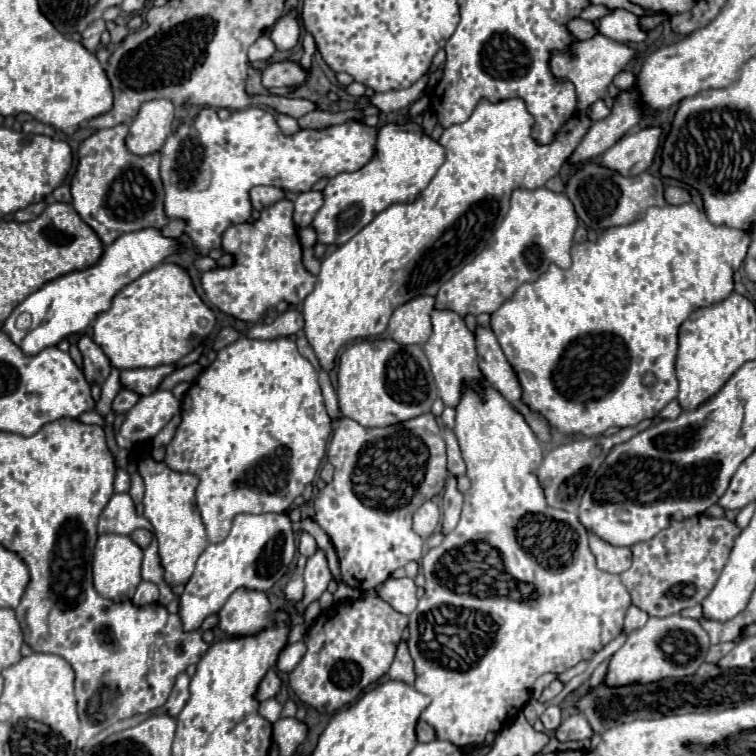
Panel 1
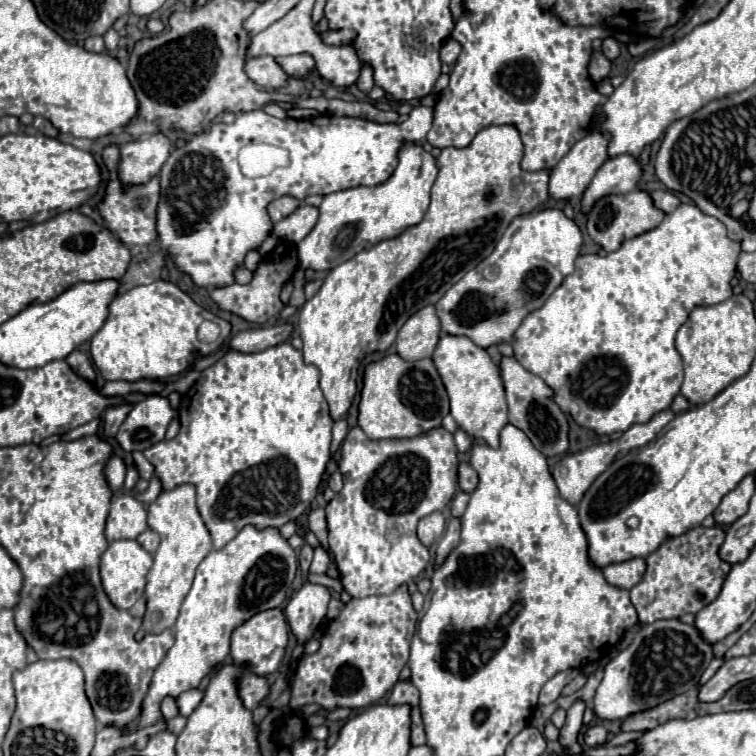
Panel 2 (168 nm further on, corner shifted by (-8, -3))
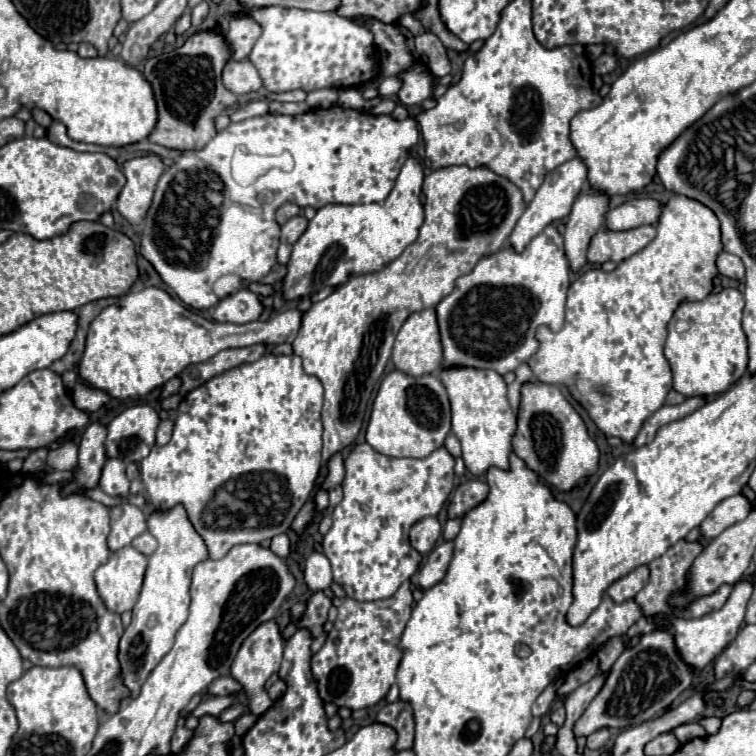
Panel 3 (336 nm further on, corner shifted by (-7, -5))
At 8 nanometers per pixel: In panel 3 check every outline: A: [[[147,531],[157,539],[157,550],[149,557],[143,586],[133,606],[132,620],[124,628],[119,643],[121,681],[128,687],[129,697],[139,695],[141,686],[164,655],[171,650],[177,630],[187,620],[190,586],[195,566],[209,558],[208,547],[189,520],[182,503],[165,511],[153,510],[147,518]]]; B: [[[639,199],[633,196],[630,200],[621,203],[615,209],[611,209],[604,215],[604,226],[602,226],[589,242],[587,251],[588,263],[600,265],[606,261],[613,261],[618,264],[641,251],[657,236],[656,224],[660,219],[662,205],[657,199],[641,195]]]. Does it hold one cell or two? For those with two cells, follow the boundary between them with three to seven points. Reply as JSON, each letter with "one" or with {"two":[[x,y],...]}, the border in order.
{"A":"one","B":{"two":[[654,225],[642,224],[625,230],[612,230],[604,226]]}}

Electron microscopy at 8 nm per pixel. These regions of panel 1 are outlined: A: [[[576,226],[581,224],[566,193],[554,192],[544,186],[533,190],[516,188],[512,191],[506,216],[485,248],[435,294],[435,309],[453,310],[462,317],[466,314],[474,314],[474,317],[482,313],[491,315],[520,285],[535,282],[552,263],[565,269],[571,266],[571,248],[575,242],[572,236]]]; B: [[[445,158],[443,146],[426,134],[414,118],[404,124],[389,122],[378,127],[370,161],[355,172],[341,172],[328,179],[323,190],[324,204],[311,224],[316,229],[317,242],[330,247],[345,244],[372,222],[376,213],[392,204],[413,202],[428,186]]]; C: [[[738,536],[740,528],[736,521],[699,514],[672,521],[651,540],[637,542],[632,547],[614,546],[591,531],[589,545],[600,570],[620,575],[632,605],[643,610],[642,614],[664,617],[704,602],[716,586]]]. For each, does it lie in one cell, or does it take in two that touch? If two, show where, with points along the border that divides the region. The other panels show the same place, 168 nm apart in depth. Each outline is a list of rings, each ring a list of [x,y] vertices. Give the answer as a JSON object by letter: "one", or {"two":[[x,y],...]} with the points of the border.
{"A":"one","B":"one","C":{"two":[[631,547],[630,565],[619,574]]}}

